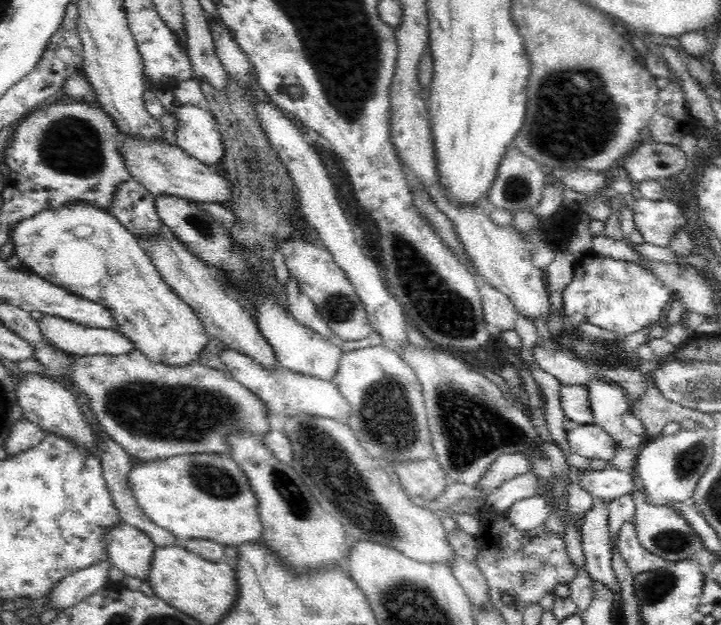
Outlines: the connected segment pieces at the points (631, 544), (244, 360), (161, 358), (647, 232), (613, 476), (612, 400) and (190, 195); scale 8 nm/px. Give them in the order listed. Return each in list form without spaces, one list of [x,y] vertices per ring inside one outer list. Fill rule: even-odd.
[[[632,520],[624,522],[620,533],[617,534],[617,538],[614,541],[619,554],[635,575],[666,567],[670,564],[661,557],[652,554],[652,552],[642,549],[640,542],[637,540],[636,522]]]
[[[222,349],[219,357],[240,384],[250,389],[268,405],[268,414],[270,415],[286,418],[298,413],[306,413],[306,415],[339,420],[348,419],[350,415],[350,410],[352,410],[350,403],[332,381],[298,374],[280,366],[274,370],[268,370],[260,366],[253,358],[234,349]]]
[[[85,202],[66,204],[62,208],[46,208],[12,226],[9,240],[14,244],[13,260],[16,263],[24,263],[29,272],[108,308],[119,331],[152,362],[168,365],[198,363],[199,352],[210,340],[204,325],[192,307],[182,301],[162,279],[148,253],[140,246],[139,239],[126,226],[122,226],[110,210]]]
[[[638,198],[633,204],[634,222],[645,242],[654,246],[670,246],[678,228],[684,228],[683,209],[672,201]]]
[[[608,466],[604,470],[580,471],[580,485],[594,500],[614,501],[625,495],[633,495],[635,491],[644,493],[644,488],[639,479],[634,479],[626,470],[618,470]]]
[[[596,379],[588,383],[593,423],[602,427],[617,440],[617,448],[641,448],[646,437],[632,433],[622,423],[622,414],[627,410],[623,390],[610,382]]]
[[[123,134],[124,143],[121,152],[124,155],[124,163],[130,171],[132,178],[144,185],[154,198],[160,195],[176,196],[197,202],[223,202],[232,201],[234,189],[232,181],[226,179],[217,169],[200,162],[197,158],[184,153],[180,147],[174,144],[171,137],[164,141],[153,139],[134,139]]]

